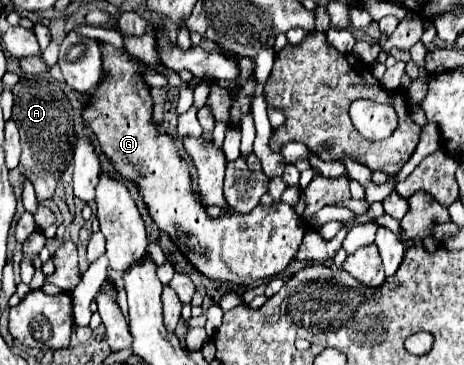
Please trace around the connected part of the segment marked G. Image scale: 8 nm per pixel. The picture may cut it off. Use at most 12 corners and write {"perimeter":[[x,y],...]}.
{"perimeter":[[104,41],[84,125],[198,273],[280,275],[304,225],[278,201],[208,217],[152,121],[142,61]]}

